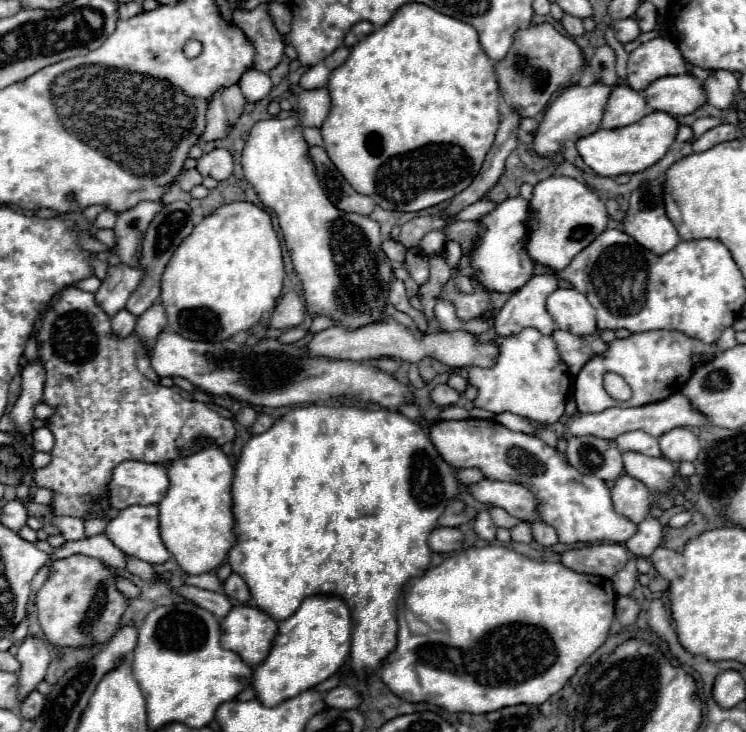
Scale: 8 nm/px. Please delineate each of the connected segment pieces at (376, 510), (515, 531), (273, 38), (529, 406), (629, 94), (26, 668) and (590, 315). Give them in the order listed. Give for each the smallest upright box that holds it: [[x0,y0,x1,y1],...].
[[229,404,463,670],[511,522,533,542],[233,4,283,72],[469,328,571,424],[601,86,651,128],[17,636,51,700],[547,288,597,336]]

